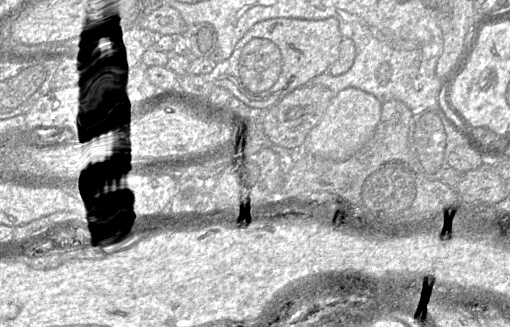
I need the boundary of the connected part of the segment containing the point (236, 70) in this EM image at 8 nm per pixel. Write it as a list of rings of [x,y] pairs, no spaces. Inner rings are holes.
[[[335,18],[320,21],[269,20],[251,27],[230,56],[211,72],[196,77],[201,83],[224,88],[244,106],[269,110],[284,96],[327,72],[339,57],[343,36]]]

